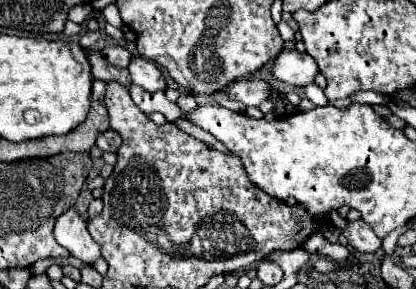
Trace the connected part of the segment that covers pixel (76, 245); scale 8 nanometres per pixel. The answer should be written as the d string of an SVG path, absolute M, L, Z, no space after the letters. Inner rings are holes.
M69 208L57 218L53 236L63 248L67 248L75 258L83 260L85 264L93 264L101 256L99 244L91 238L87 222L79 216L77 208Z

